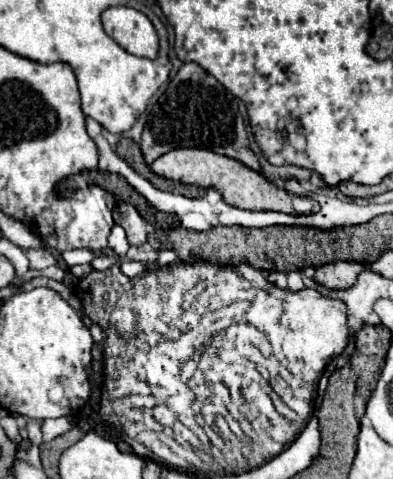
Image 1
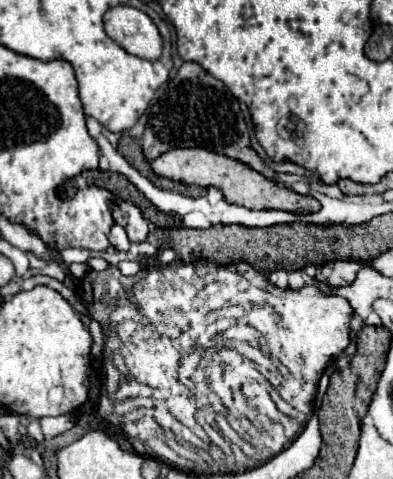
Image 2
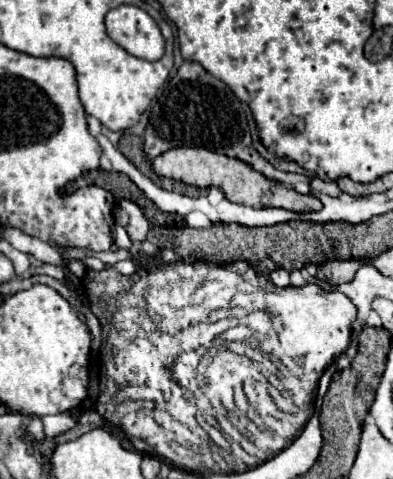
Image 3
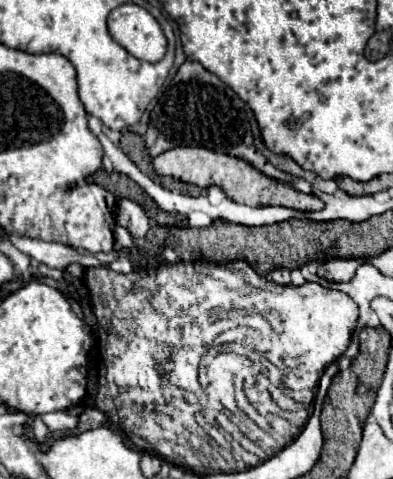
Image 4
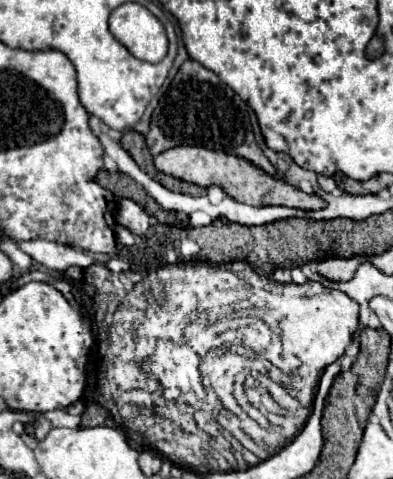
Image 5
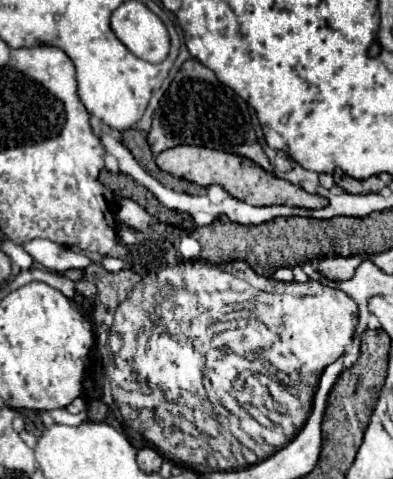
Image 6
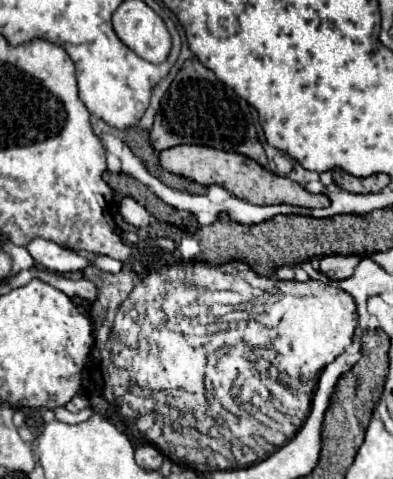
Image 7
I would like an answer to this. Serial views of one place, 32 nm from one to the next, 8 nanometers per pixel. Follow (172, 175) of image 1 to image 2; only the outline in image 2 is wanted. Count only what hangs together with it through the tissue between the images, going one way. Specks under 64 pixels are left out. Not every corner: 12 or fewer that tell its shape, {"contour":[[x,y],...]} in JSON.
{"contour":[[174,148],[158,176],[214,186],[250,210],[298,212],[300,196],[228,156]]}

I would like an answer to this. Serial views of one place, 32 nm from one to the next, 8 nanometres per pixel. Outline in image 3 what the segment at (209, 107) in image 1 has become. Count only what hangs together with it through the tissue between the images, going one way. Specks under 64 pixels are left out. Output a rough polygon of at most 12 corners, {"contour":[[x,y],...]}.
{"contour":[[184,62],[150,112],[150,160],[178,146],[238,158],[294,186],[252,146],[242,102]]}

